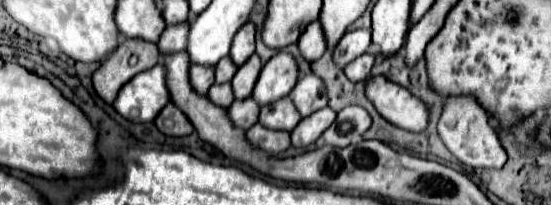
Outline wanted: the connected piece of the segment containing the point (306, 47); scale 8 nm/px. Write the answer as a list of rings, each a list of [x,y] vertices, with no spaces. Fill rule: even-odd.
[[[315,20],[313,24],[309,24],[307,30],[301,34],[301,38],[299,38],[297,44],[299,44],[299,48],[301,48],[301,54],[303,54],[309,62],[321,58],[323,52],[327,50],[327,46],[325,46],[325,34],[323,34],[323,30],[321,30],[321,22]]]

